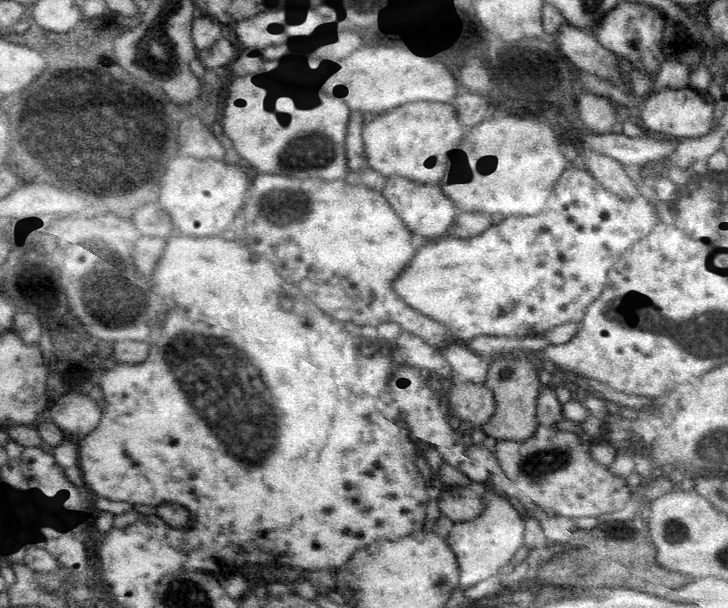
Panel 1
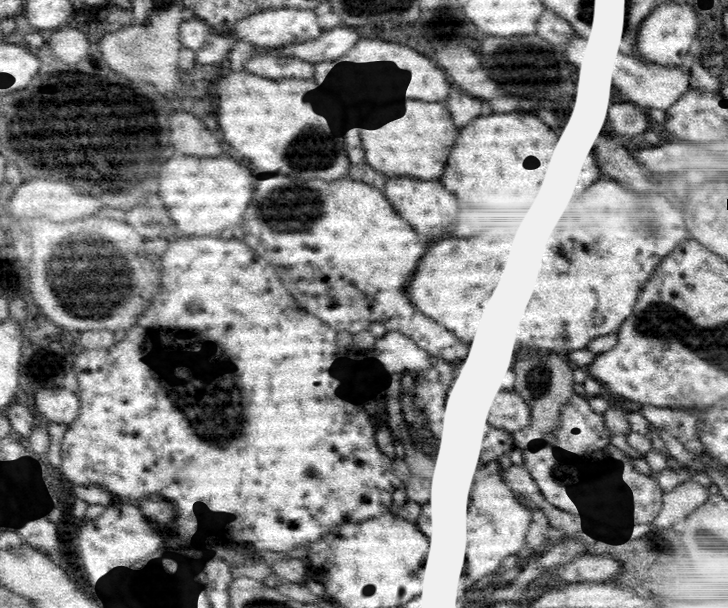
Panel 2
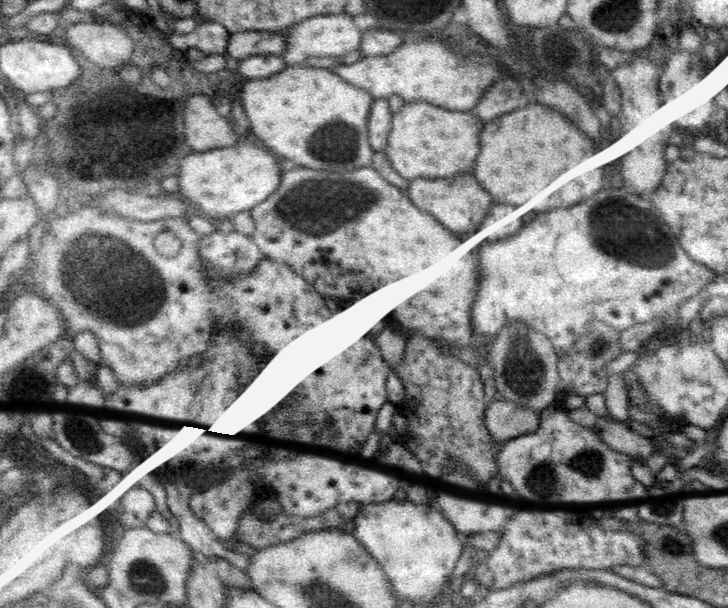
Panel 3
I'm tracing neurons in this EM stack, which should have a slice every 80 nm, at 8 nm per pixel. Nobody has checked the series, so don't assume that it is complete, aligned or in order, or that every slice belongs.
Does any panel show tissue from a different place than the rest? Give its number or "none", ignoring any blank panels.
none

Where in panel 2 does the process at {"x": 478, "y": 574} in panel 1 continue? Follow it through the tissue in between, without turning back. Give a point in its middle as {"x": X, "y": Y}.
{"x": 495, "y": 526}

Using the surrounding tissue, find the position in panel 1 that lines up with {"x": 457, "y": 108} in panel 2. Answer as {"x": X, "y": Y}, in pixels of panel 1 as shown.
{"x": 466, "y": 107}

